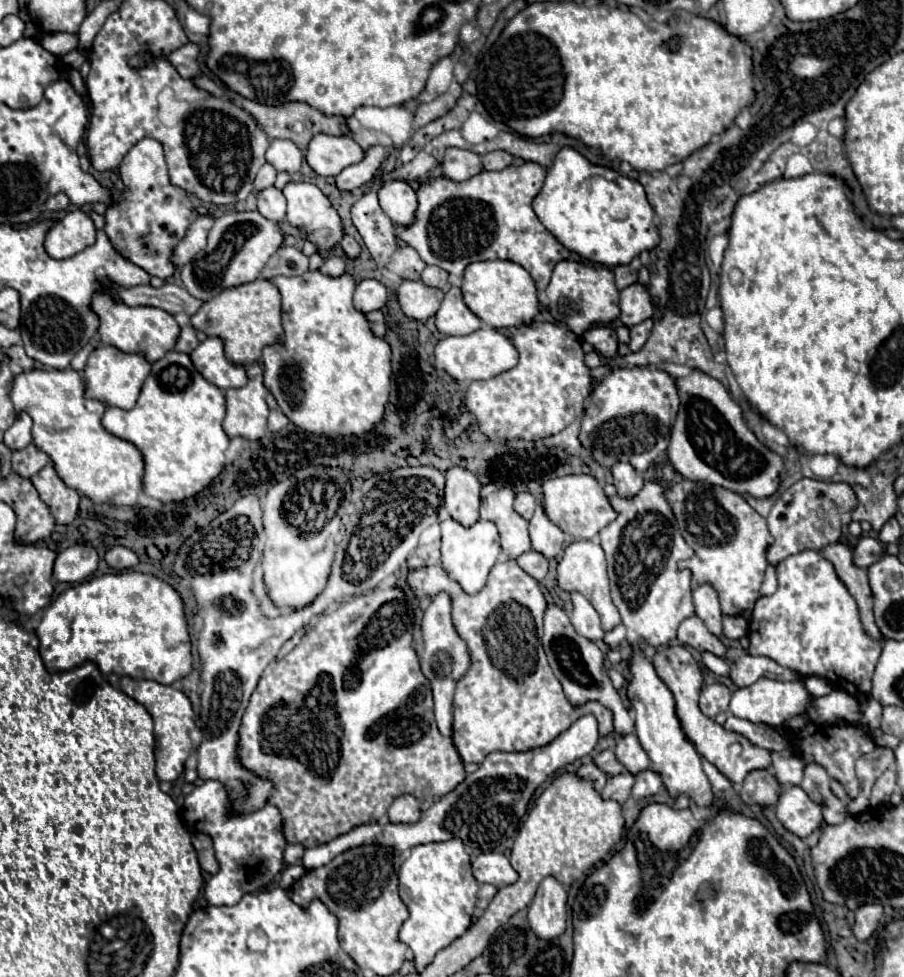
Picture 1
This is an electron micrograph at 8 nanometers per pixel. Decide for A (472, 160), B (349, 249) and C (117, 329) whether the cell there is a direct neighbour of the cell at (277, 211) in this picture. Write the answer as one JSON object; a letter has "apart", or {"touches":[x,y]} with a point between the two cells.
{"A":"apart","B":"apart","C":"apart"}

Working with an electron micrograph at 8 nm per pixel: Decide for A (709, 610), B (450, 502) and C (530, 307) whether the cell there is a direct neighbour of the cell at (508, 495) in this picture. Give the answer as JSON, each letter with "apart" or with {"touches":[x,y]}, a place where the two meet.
{"A":"apart","B":{"touches":[479,501]},"C":"apart"}

